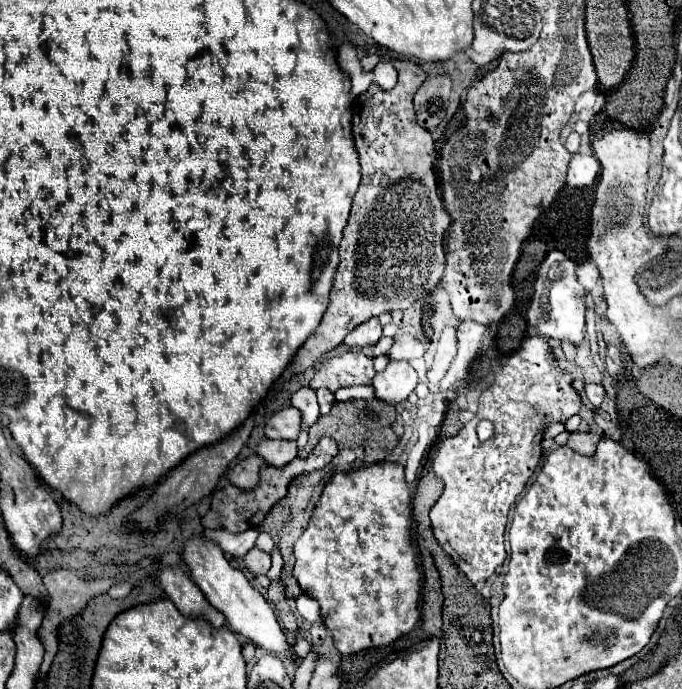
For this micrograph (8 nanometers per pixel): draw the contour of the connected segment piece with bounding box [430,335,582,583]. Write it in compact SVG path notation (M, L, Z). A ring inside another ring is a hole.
M532 335L522 341L518 351L506 357L504 365L496 371L490 387L482 391L474 419L466 423L458 435L448 437L440 443L434 457L434 473L444 479L444 493L430 511L432 533L440 547L454 559L454 563L464 571L464 575L472 583L486 581L506 559L504 529L508 521L508 511L518 499L518 495L524 491L528 479L540 463L542 431L554 421L568 421L572 415L580 413L580 407L582 397L572 387L572 375L556 365L548 341L538 335ZM482 419L490 419L494 423L494 435L486 443L480 443L476 437L476 425Z

